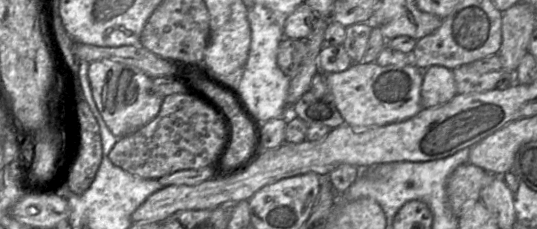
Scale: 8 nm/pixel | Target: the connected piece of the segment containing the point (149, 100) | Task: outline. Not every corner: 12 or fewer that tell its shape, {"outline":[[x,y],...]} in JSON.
{"outline":[[117,62],[90,63],[98,110],[117,138],[158,115],[152,78]]}

